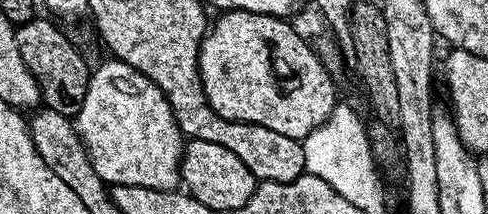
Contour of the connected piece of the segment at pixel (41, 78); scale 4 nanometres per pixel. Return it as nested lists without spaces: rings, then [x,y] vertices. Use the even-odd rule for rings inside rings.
[[[33,17],[16,27],[18,53],[22,53],[22,61],[26,61],[26,69],[30,69],[38,85],[43,106],[54,109],[54,113],[75,117],[82,109],[82,101],[86,101],[90,66],[83,53],[48,19]]]

